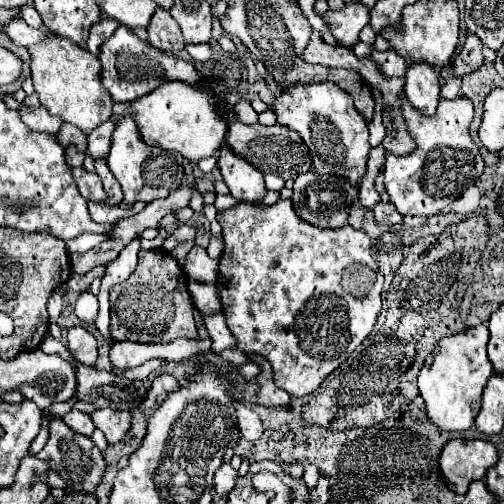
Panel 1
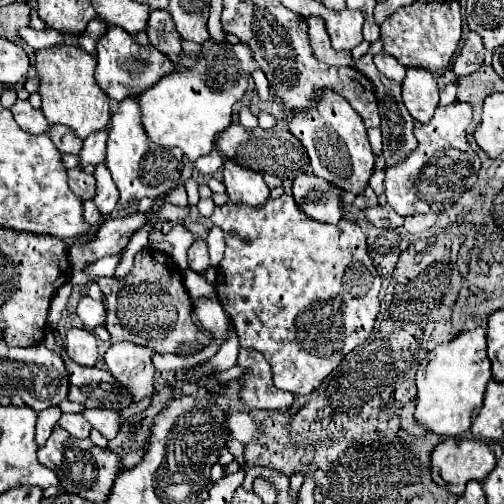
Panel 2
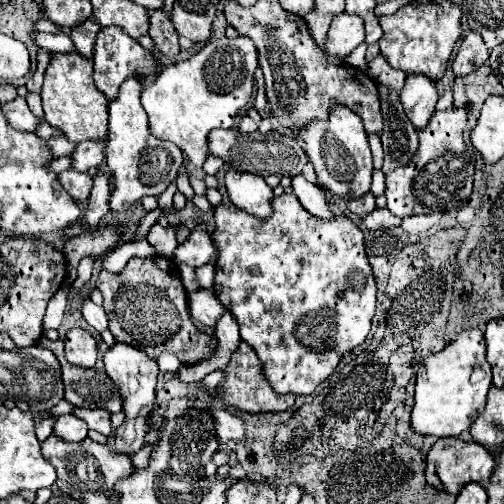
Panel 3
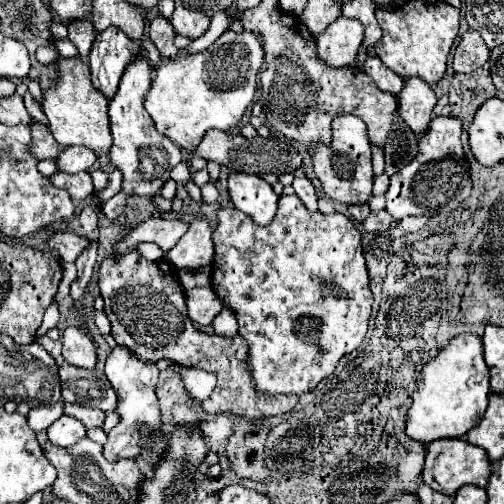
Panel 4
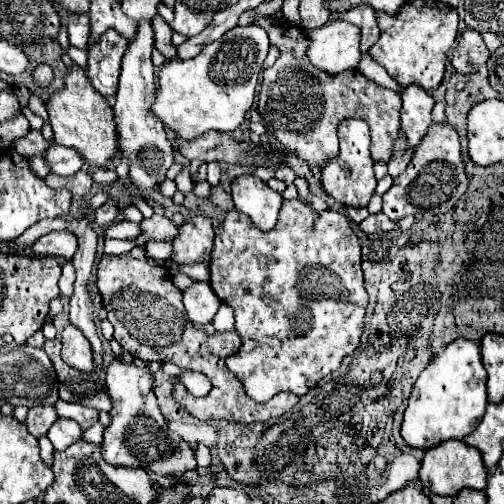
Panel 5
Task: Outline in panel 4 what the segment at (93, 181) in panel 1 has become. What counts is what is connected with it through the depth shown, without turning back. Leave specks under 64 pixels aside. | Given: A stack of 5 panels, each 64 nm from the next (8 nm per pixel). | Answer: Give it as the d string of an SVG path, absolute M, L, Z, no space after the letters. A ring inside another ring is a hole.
M56 172L56 174L50 176L50 182L56 188L68 190L74 200L84 200L84 198L88 198L94 192L92 178L90 178L88 172L80 172L80 174L62 174L62 172Z

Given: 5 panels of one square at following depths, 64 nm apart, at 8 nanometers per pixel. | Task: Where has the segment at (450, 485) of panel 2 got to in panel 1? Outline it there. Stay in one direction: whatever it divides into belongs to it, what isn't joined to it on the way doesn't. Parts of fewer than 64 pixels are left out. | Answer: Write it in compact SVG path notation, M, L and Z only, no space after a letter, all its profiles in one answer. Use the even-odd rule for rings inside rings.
M456 438L444 444L438 462L446 486L456 494L466 494L470 482L482 480L488 468L498 462L498 452L488 440Z

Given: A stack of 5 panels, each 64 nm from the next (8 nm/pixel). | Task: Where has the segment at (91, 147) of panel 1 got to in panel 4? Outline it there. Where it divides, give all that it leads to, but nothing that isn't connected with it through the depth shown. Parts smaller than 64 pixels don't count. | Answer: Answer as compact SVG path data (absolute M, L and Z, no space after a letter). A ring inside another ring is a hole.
M68 146L56 156L56 166L64 174L76 174L76 172L90 170L94 162L96 162L96 156L88 152L88 148L80 148L80 146Z

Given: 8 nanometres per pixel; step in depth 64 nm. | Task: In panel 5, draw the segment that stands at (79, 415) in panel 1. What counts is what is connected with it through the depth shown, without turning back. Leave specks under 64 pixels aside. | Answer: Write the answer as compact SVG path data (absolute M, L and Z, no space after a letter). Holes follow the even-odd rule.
M58 418L48 430L48 438L56 450L64 450L82 438L82 430L76 422L66 420L66 418Z

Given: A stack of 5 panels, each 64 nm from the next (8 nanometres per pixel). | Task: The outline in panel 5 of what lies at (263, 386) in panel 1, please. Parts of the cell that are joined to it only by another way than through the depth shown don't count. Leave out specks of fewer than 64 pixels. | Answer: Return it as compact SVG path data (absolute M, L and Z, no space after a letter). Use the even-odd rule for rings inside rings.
M140 246L132 248L128 254L102 256L98 264L96 284L102 294L102 304L108 310L108 320L114 326L114 340L124 350L128 350L134 358L142 358L146 362L172 362L182 370L200 372L212 382L212 390L204 398L196 398L186 390L180 376L176 376L172 398L194 418L204 422L228 420L232 424L252 424L264 422L268 418L278 418L290 412L290 408L298 402L298 396L292 392L280 392L268 404L256 404L254 400L250 400L224 364L228 352L234 352L240 346L236 331L216 332L214 336L210 336L204 330L196 328L186 318L180 290L168 278L168 270L150 266Z

